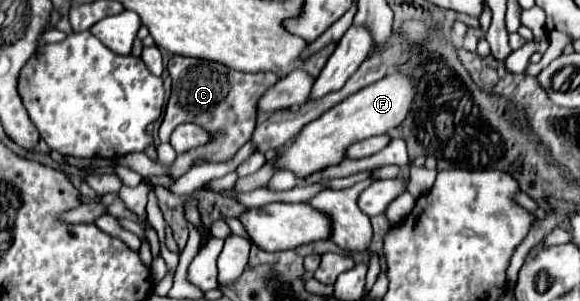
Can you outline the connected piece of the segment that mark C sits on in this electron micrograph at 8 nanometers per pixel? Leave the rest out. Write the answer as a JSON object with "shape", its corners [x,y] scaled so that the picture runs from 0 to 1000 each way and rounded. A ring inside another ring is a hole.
{"shape":[[[297,186],[290,206],[290,239],[297,252],[297,319],[290,332],[272,452],[276,465],[290,465],[300,425],[317,405],[331,405],[355,425],[355,439],[369,439],[369,465],[338,498],[338,525],[362,545],[400,532],[407,505],[431,465],[441,425],[445,332],[466,286],[479,272],[479,252],[466,239],[424,246],[376,206],[321,186]]]}

